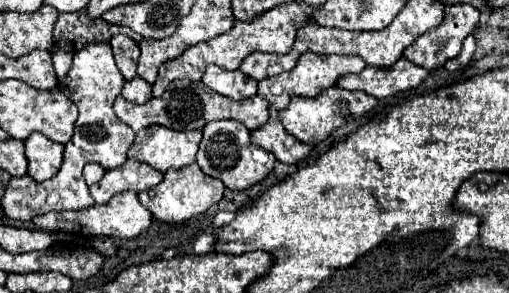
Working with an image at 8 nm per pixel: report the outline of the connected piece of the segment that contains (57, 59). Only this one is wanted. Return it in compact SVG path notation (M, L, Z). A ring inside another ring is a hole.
M54 50L52 54L52 62L54 62L54 70L56 70L56 76L58 78L64 78L64 74L68 72L70 68L70 60L68 60L68 54L64 54L64 50Z

